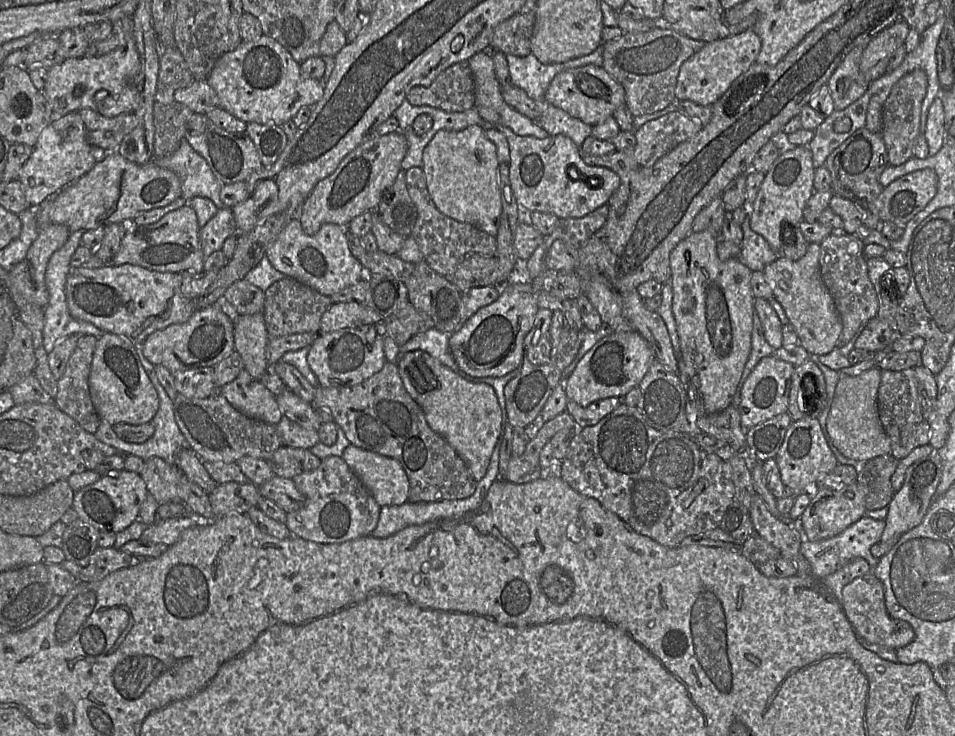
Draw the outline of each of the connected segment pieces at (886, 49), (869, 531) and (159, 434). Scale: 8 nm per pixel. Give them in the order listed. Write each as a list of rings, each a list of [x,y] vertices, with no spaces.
[[[901,19],[881,31],[864,47],[859,68],[868,81],[873,82],[886,73],[891,57],[904,45],[910,30],[909,24]]]
[[[863,516],[859,521],[832,538],[818,542],[811,542],[804,539],[800,551],[810,563],[812,575],[818,579],[824,579],[826,576],[834,573],[856,558],[865,559],[874,569],[877,566],[879,559],[873,557],[870,550],[873,545],[880,542],[884,528],[884,520]]]
[[[136,345],[136,351],[143,368],[145,369],[147,375],[149,376],[159,396],[159,407],[155,416],[151,420],[151,422],[155,427],[155,432],[147,441],[143,443],[127,442],[116,435],[110,423],[101,419],[99,427],[97,431],[94,433],[94,435],[101,442],[108,444],[116,448],[118,451],[120,451],[120,453],[118,454],[135,455],[137,457],[140,457],[144,461],[146,461],[151,457],[160,457],[167,461],[175,461],[177,454],[181,450],[191,449],[191,446],[186,440],[186,438],[184,437],[184,435],[182,434],[182,432],[180,431],[176,423],[175,416],[174,416],[173,401],[170,399],[164,387],[160,384],[155,373],[154,365],[144,356],[142,351],[142,345]]]

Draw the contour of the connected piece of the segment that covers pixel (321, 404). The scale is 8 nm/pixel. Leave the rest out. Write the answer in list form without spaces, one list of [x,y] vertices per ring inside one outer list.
[[[386,362],[379,372],[356,385],[317,387],[310,404],[316,410],[330,410],[351,444],[396,459],[409,480],[409,501],[464,499],[475,491],[477,482],[464,460],[429,427],[422,408],[406,391],[396,363]]]

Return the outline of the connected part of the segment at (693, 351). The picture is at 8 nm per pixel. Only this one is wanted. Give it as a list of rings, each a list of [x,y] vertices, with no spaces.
[[[691,232],[670,254],[672,312],[682,360],[686,375],[701,395],[705,414],[732,404],[751,352],[753,330],[753,271],[737,258],[721,261],[716,250],[720,239],[716,232]]]

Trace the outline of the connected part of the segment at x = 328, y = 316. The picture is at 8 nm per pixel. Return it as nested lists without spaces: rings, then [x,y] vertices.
[[[357,301],[333,303],[322,315],[320,333],[329,333],[350,327],[359,327],[364,303]]]

